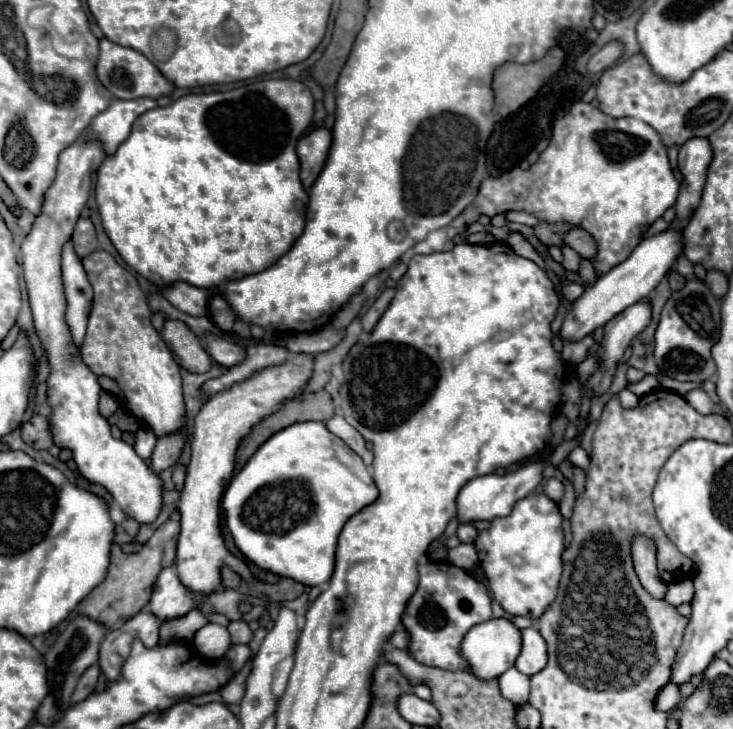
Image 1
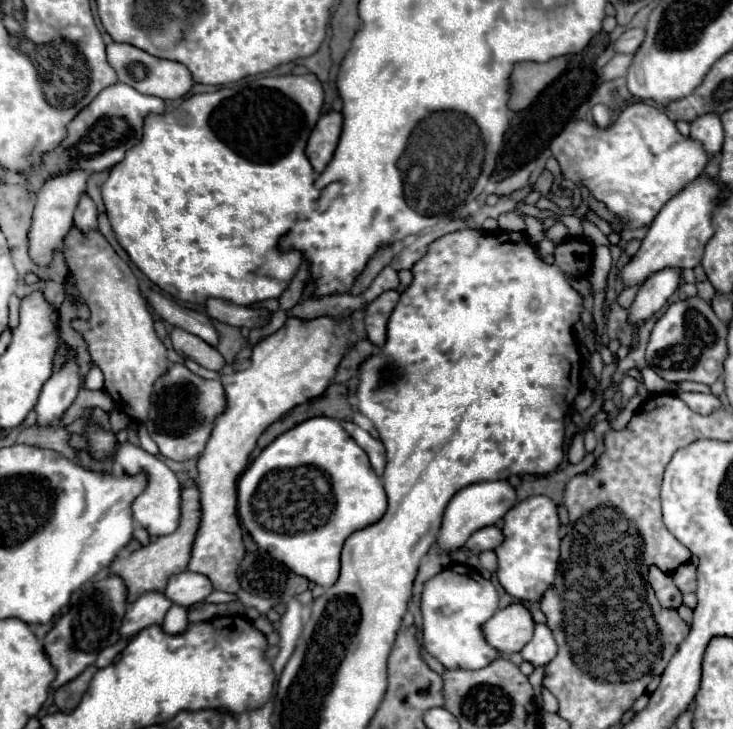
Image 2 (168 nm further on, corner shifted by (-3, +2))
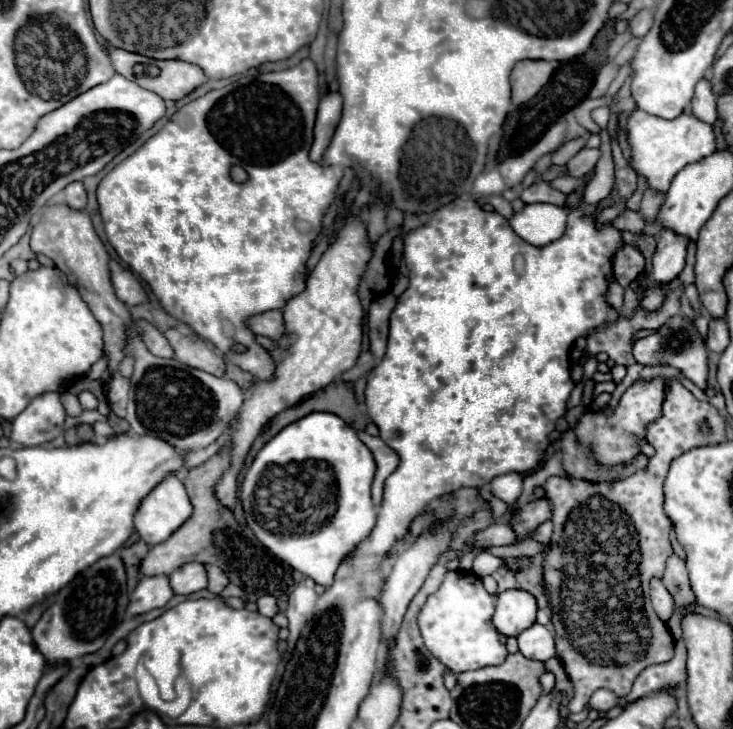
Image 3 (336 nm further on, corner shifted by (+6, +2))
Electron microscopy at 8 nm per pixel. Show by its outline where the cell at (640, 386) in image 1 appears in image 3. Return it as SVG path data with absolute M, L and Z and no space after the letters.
M674 315L670 317L660 329L656 329L652 335L642 337L634 343L634 359L640 365L648 365L648 367L656 367L656 365L670 365L678 371L682 371L682 375L686 379L690 379L692 383L696 383L700 389L706 389L706 379L708 379L708 345L706 339L700 335L700 331L696 329L694 321L684 317L684 315Z

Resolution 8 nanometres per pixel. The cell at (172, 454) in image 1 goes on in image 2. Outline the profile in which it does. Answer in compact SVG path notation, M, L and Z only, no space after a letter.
M169 363L167 371L153 383L149 399L149 419L141 425L157 443L161 455L173 461L187 461L201 455L211 437L215 419L227 409L227 397L221 381L203 379L181 363Z

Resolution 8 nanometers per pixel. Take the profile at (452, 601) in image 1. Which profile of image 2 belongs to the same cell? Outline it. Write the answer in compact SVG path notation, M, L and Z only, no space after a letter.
M453 563L445 567L441 573L437 573L433 579L425 583L423 595L421 595L421 613L423 613L423 647L425 651L435 657L439 663L443 663L447 669L481 669L489 665L493 659L501 657L501 653L491 647L485 641L483 635L483 623L497 611L499 607L499 595L491 581L483 579L479 571L471 565L459 565Z

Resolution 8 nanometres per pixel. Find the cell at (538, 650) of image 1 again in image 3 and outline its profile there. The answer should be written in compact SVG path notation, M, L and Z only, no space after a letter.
M534 623L518 635L518 647L524 657L534 661L546 661L554 657L554 633L548 627Z

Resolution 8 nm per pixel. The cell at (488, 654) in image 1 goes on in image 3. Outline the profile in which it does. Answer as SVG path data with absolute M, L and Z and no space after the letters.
M508 589L498 595L492 615L494 629L504 637L518 637L536 621L536 599L520 589Z

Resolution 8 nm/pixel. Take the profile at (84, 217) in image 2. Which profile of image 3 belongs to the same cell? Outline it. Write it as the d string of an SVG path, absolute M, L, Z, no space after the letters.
M80 181L64 187L54 199L60 199L64 205L68 205L70 209L84 209L86 207L86 191L84 185Z

